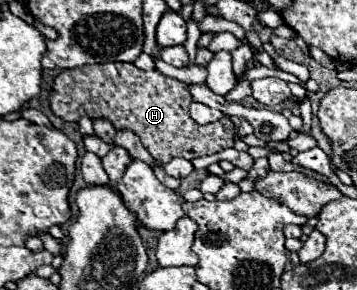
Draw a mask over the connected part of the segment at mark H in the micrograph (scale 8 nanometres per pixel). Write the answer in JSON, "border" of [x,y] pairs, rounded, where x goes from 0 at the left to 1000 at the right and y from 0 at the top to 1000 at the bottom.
{"border":[[[286,217],[185,238],[151,272],[140,328],[151,397],[185,417],[218,417],[235,397],[252,410],[297,403],[325,445],[375,452],[415,528],[454,569],[487,541],[549,548],[655,500],[661,445],[644,410],[633,431],[555,431],[527,390],[532,355],[538,328],[521,286],[443,245],[398,245],[375,217]]]}

